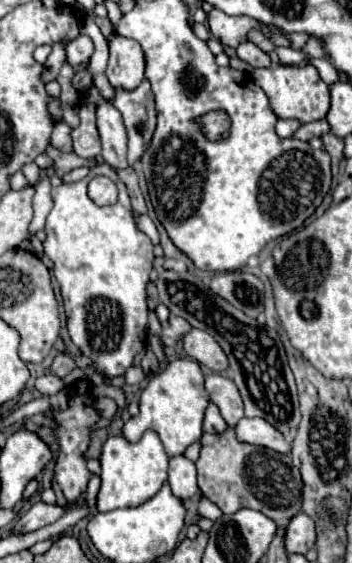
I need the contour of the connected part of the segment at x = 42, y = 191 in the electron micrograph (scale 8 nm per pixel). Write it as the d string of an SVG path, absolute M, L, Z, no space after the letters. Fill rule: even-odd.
M43 175L39 179L39 183L35 185L35 197L33 197L35 217L33 217L31 227L29 227L31 233L37 233L45 225L45 219L47 219L47 215L51 211L51 195L49 195L49 191L51 191L51 181L49 181L47 175Z

